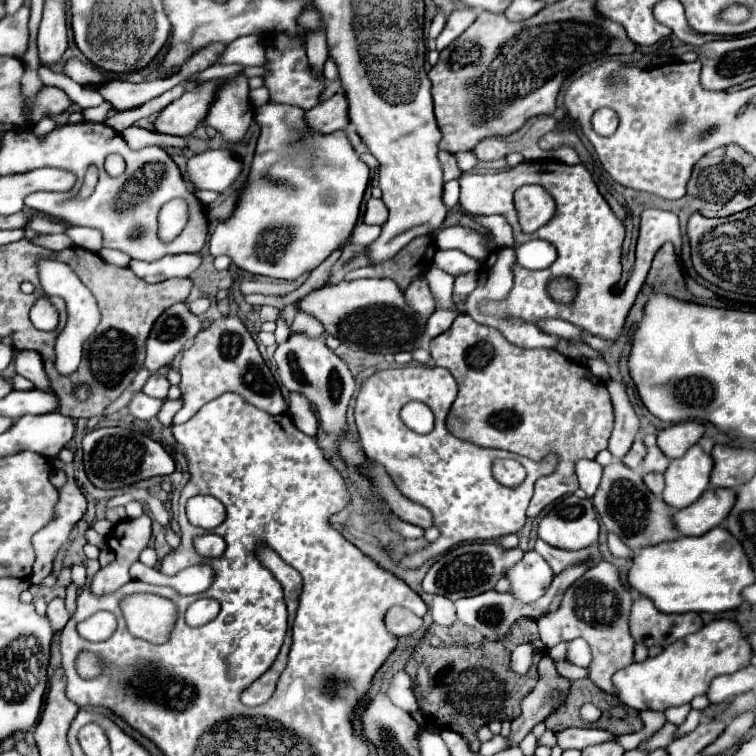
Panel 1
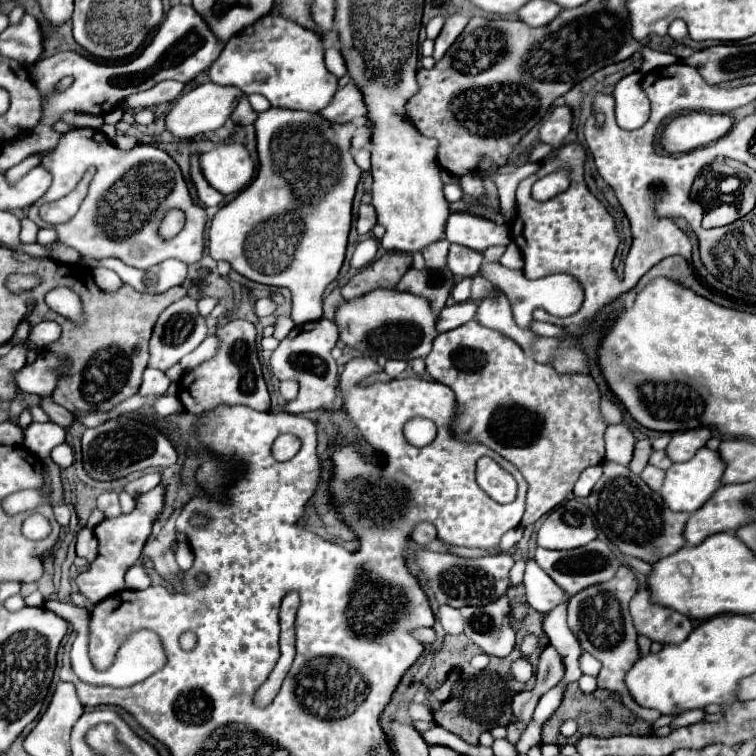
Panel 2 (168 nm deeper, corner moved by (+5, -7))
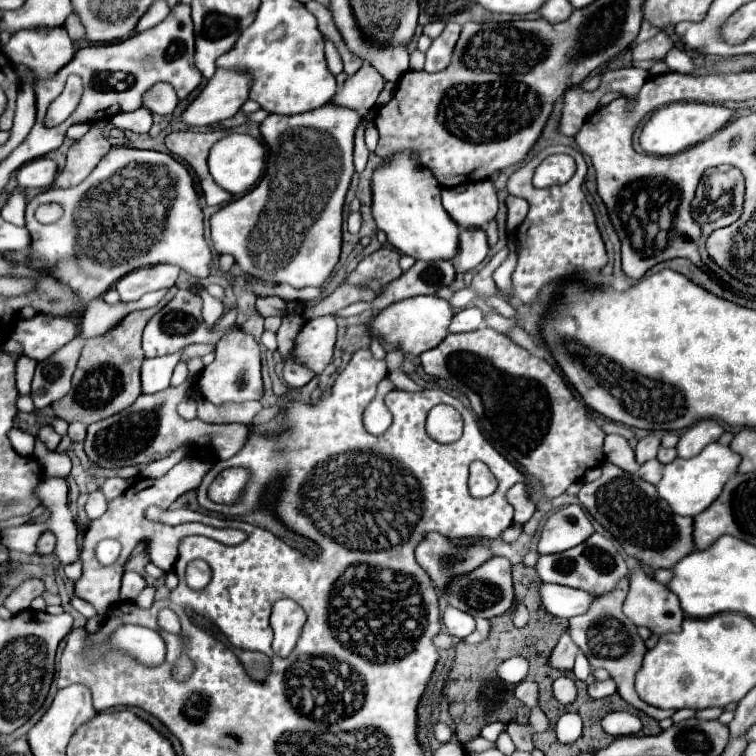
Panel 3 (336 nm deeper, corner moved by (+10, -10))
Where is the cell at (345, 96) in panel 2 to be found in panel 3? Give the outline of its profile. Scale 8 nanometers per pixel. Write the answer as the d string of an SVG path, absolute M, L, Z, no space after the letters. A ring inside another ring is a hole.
M364 63L358 73L346 79L344 87L332 97L330 103L364 113L374 107L376 97L382 91L382 87L384 87L382 75L372 65Z

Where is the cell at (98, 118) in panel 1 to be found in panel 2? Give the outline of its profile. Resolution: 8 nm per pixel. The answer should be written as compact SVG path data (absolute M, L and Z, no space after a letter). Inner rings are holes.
M165 80L165 82L159 82L155 84L153 88L141 92L141 94L135 94L135 96L129 96L129 100L125 100L121 104L121 108L125 106L133 106L133 108L151 108L151 106L157 106L157 104L165 104L165 102L175 102L181 92L183 92L185 84L183 82L175 82L175 80Z

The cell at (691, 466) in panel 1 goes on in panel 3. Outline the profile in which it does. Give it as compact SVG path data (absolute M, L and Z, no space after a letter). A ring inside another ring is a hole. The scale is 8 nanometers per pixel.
M710 443L708 447L702 449L702 453L698 453L692 459L674 459L672 463L664 465L664 477L656 485L658 495L672 507L676 515L696 517L722 493L724 483L732 475L736 475L738 463L740 463L740 455L732 453L728 445Z

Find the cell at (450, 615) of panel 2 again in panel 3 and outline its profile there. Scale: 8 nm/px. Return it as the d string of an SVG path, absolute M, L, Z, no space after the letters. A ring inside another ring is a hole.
M446 607L442 615L442 623L444 623L444 629L456 639L466 639L474 629L474 617L470 617L468 613L456 607Z

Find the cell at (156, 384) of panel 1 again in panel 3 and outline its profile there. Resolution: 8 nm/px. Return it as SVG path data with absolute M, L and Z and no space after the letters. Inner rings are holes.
M180 353L156 357L156 359L144 359L142 363L142 393L158 393L170 387L172 369L178 363Z

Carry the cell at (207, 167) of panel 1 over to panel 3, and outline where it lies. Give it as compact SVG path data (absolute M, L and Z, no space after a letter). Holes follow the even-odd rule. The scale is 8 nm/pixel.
M226 135L216 141L208 155L208 171L212 179L228 193L242 195L258 183L264 171L264 145L250 135Z

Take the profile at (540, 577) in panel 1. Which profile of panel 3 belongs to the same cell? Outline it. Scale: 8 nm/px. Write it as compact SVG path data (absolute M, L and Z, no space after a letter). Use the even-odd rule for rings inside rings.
M542 583L538 593L546 613L566 619L584 613L588 609L588 603L596 599L596 595L584 595L584 591L574 591L572 587L560 587L550 583Z

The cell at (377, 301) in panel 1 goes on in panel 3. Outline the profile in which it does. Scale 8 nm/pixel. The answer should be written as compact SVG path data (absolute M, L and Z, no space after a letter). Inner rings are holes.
M418 295L410 297L398 303L388 305L382 309L376 317L370 319L370 337L380 339L386 351L400 349L404 355L414 355L418 357L420 353L434 349L446 335L448 335L448 325L452 319L452 307L446 299L440 297L428 297L428 295Z

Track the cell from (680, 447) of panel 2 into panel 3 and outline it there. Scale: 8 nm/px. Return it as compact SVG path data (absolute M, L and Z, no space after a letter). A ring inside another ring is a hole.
M704 419L704 421L692 425L688 431L682 433L682 437L676 445L678 457L688 459L688 457L698 455L710 441L716 441L722 433L724 433L722 425L714 419Z

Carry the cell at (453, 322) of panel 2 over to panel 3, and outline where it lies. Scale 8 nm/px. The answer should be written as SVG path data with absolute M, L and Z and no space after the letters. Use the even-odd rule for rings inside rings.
M466 307L458 313L454 313L448 331L450 333L462 333L462 331L478 329L478 327L482 327L482 311L478 307Z

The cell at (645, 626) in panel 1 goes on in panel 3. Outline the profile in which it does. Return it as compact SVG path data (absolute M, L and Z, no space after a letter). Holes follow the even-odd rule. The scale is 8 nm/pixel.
M636 569L630 573L630 591L624 601L624 615L636 625L636 627L648 627L654 635L666 635L680 631L680 625L684 621L684 611L680 609L678 597L668 591L666 585L656 583L650 575Z

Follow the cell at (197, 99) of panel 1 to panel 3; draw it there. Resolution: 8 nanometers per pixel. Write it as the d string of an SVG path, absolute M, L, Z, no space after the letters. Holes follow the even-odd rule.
M216 69L214 77L204 85L198 97L182 111L180 121L190 127L208 127L230 119L248 99L250 79L234 71Z

